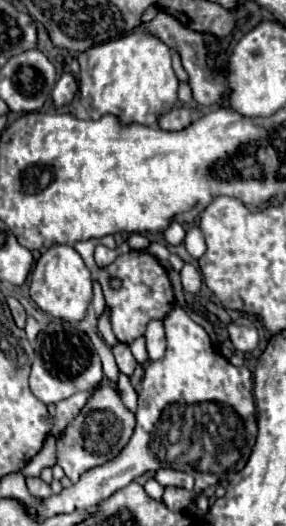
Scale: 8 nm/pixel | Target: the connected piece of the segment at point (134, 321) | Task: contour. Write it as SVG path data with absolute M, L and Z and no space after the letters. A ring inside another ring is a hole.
M86 239L86 241L78 241L74 245L74 249L84 259L86 267L92 273L92 279L102 285L102 291L106 297L106 307L110 309L110 325L112 325L114 335L122 343L132 343L136 337L144 335L146 325L152 319L164 319L166 313L174 307L174 291L172 291L172 285L168 279L168 271L146 249L142 249L142 251L132 249L124 255L118 255L118 259L114 263L110 263L108 267L96 267L96 261L94 261L94 247L96 245L98 245L98 239ZM108 275L122 279L122 289L118 289L118 291L110 289Z

